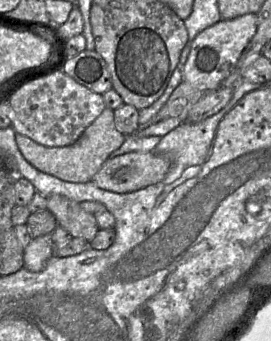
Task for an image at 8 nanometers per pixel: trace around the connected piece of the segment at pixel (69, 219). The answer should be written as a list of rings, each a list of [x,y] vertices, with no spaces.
[[[54,194],[47,198],[47,210],[55,217],[58,226],[73,237],[84,239],[88,245],[100,230],[92,213],[84,211],[80,203]]]

